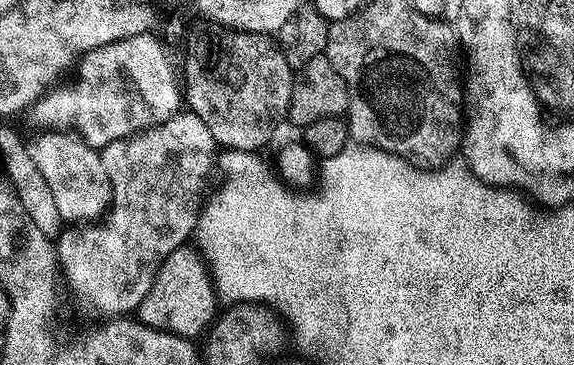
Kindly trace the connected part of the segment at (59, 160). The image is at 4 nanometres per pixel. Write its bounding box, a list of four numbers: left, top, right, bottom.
[29,132,113,223]

